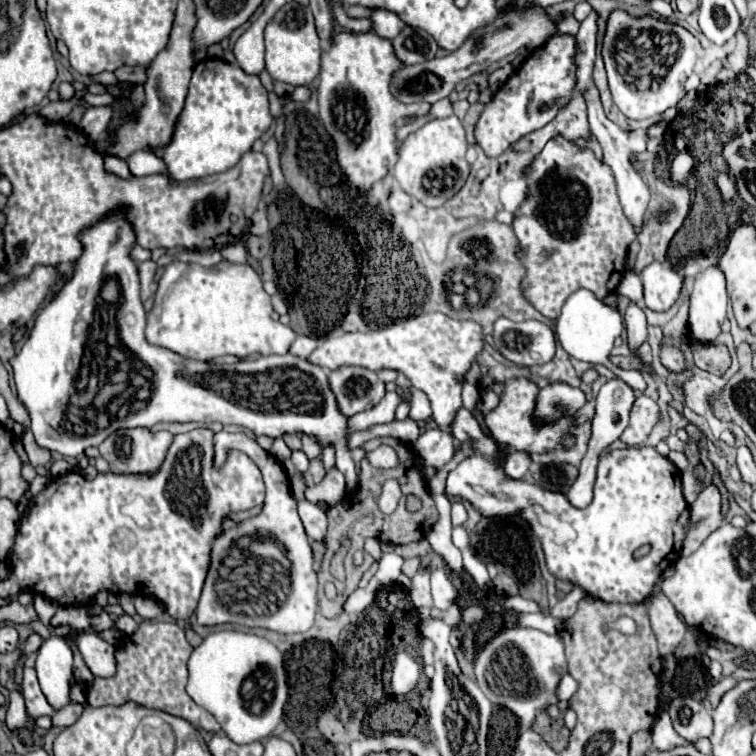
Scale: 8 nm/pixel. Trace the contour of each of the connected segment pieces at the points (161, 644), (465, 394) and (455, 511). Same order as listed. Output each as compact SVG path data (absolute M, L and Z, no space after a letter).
M142 622L138 632L130 638L134 644L122 644L116 648L118 672L114 678L94 678L86 700L88 706L106 706L106 704L124 704L128 700L142 704L146 708L158 708L168 714L180 716L190 724L204 728L214 734L222 734L220 724L210 712L200 708L186 692L188 684L188 658L192 646L188 644L184 630L174 622Z
M465 382L462 388L463 406L469 410L474 416L477 413L476 404L478 399L478 388Z
M456 502L452 504L452 526L463 525L468 520L468 512L464 508L462 502Z

